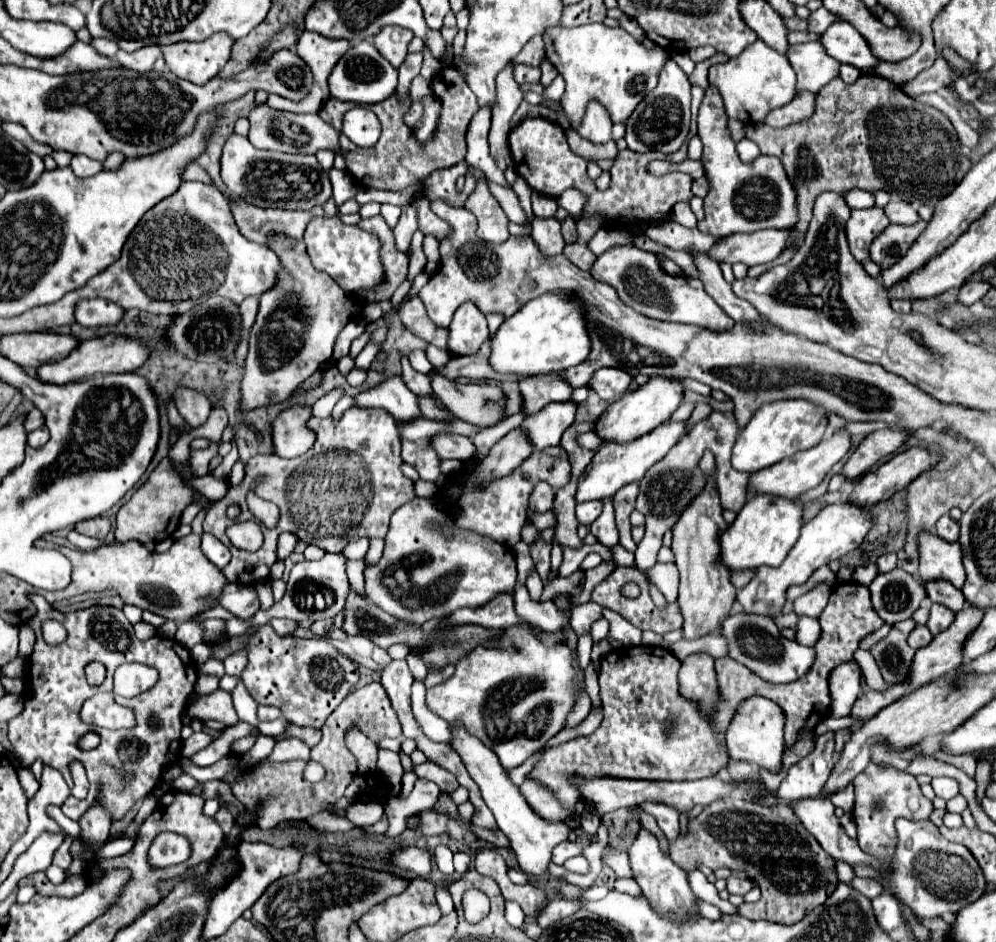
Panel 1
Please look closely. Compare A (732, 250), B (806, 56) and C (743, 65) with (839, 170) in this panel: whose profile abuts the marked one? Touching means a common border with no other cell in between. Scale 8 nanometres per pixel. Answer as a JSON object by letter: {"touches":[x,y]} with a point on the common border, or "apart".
{"A":{"touches":[779,255]},"B":{"touches":[826,84]},"C":{"touches":[754,124]}}

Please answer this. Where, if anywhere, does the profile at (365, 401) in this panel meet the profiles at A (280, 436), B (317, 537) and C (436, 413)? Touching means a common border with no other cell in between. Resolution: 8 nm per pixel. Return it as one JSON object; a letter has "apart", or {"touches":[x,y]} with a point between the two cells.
{"A":"apart","B":{"touches":[381,408]},"C":{"touches":[419,407]}}

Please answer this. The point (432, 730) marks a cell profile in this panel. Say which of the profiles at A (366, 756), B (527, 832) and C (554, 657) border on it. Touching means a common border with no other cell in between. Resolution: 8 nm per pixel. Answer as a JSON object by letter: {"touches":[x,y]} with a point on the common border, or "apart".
{"A":"apart","B":{"touches":[450,733]},"C":{"touches":[433,711]}}

